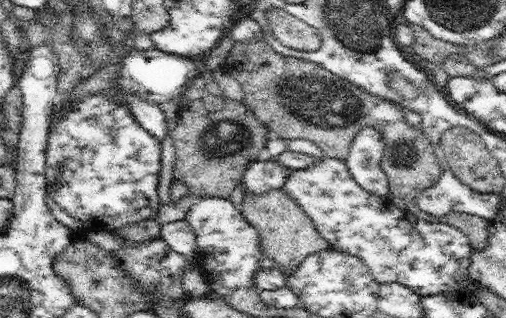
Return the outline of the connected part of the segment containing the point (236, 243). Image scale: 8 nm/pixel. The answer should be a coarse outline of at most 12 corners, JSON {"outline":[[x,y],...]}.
{"outline":[[206,196],[185,220],[213,296],[253,285],[264,255],[228,199]]}

